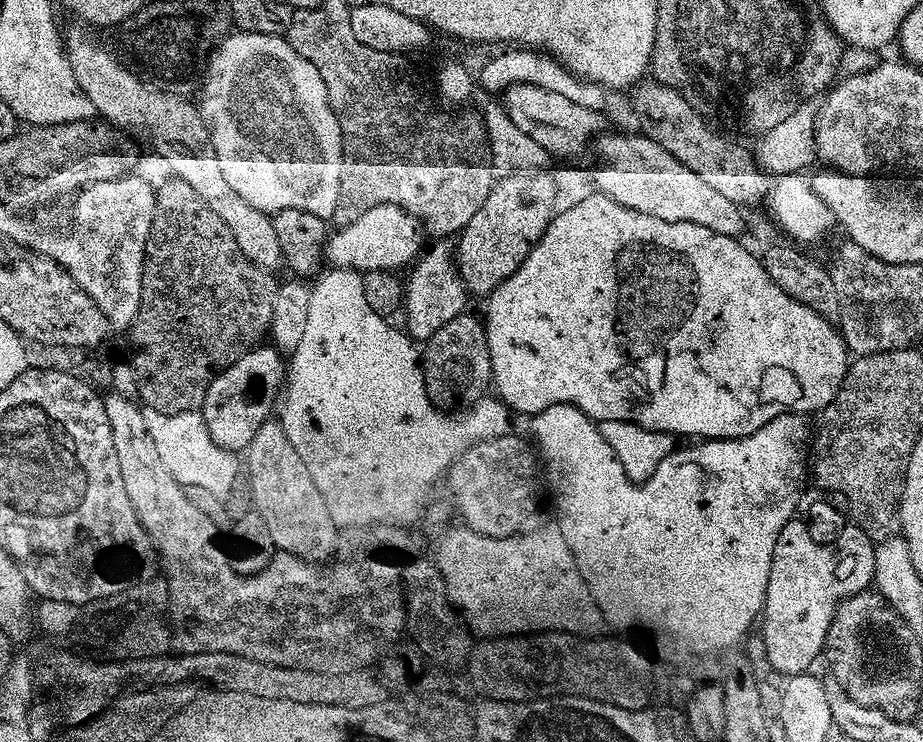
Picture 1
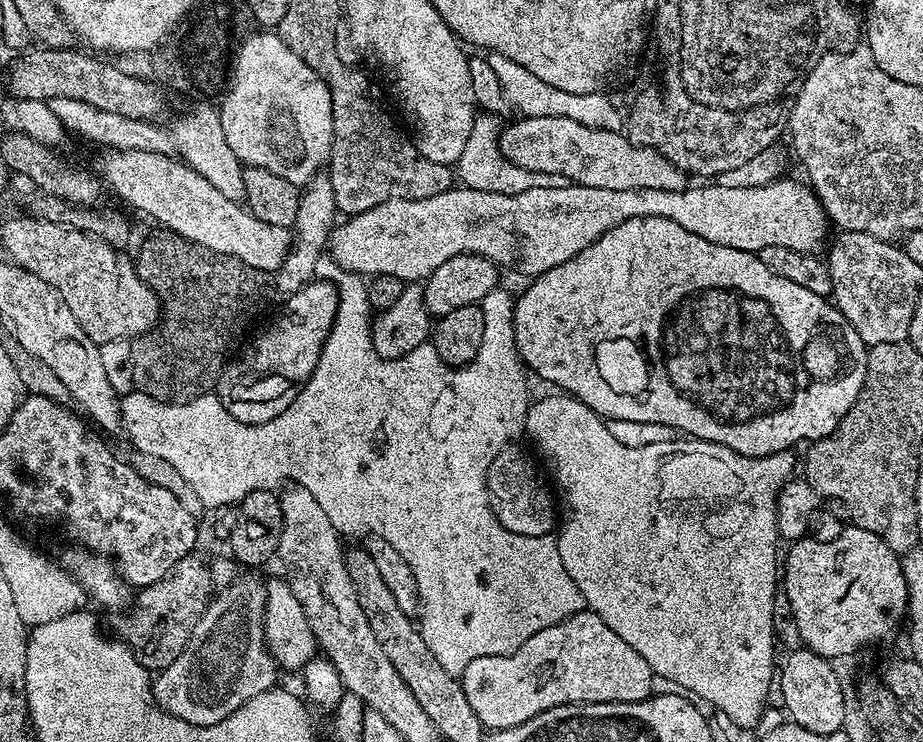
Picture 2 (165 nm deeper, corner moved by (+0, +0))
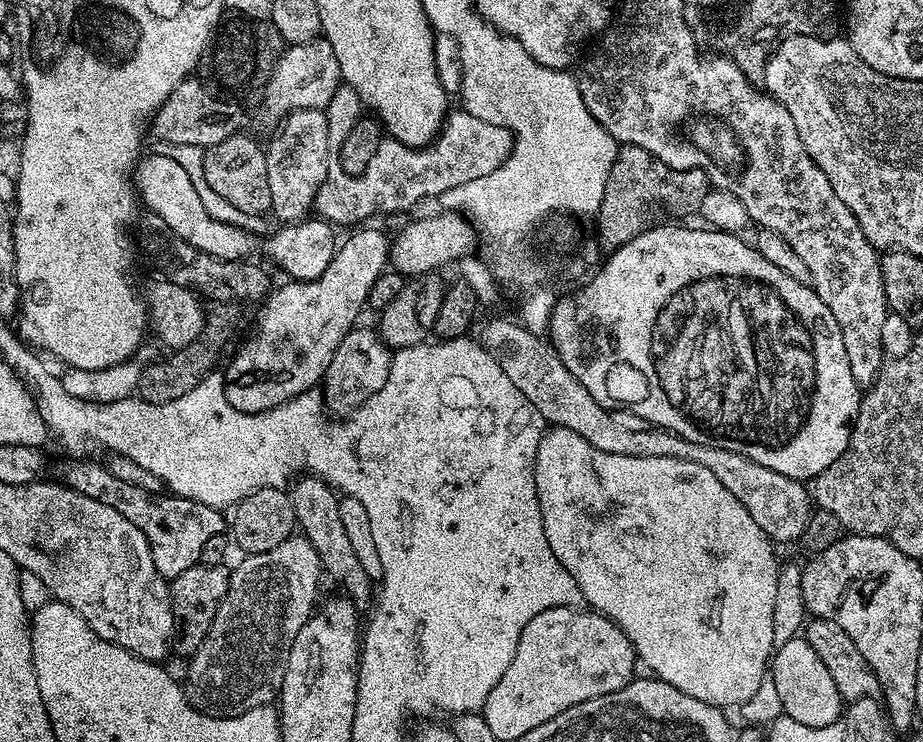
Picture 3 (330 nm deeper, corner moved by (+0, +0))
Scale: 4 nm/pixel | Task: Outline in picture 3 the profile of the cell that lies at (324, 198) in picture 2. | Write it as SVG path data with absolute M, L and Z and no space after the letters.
M298 108L288 113L287 116L283 117L282 123L284 124L280 128L280 133L273 138L272 141L267 141L266 144L266 174L270 178L270 198L272 199L272 206L270 209L271 215L277 216L280 222L297 222L302 221L313 211L316 203L316 195L318 190L324 182L326 182L326 174L328 173L328 165L333 163L334 160L334 149L328 145L328 113L327 111L319 108Z

